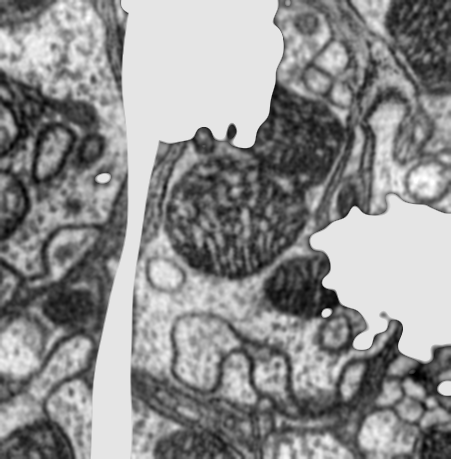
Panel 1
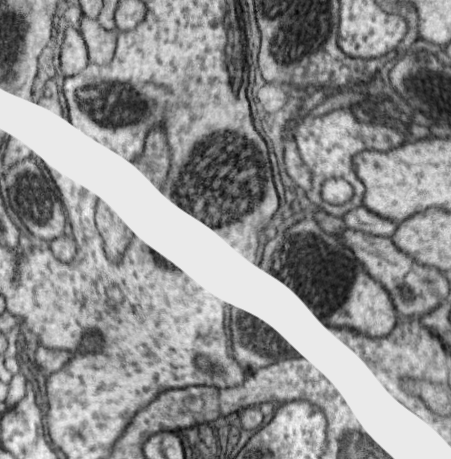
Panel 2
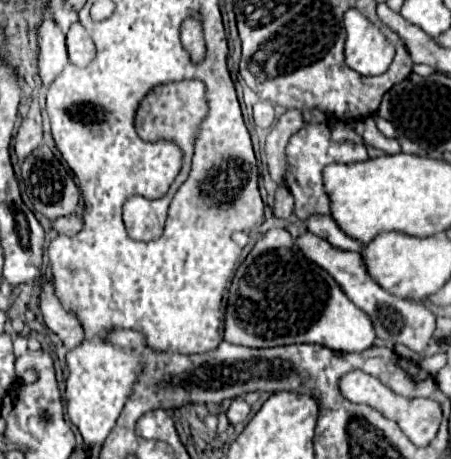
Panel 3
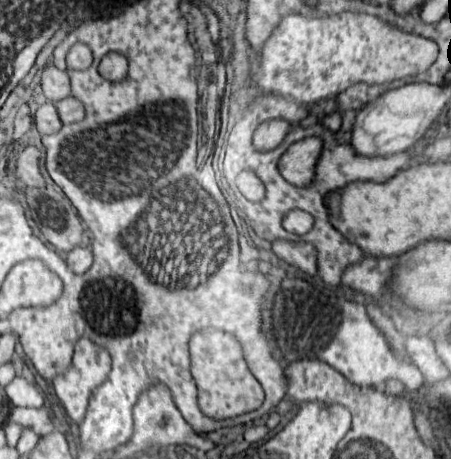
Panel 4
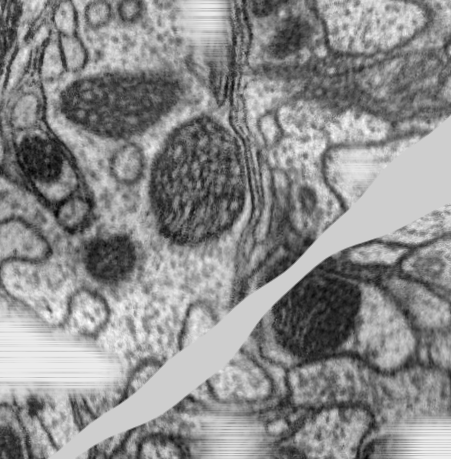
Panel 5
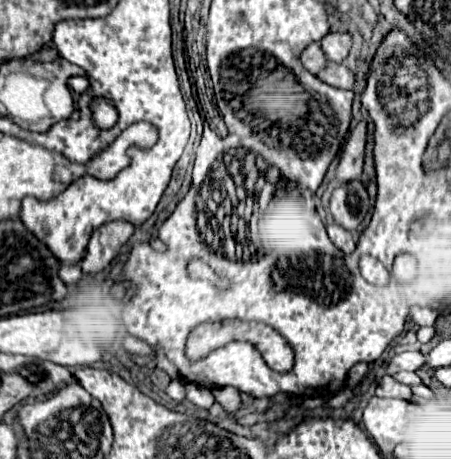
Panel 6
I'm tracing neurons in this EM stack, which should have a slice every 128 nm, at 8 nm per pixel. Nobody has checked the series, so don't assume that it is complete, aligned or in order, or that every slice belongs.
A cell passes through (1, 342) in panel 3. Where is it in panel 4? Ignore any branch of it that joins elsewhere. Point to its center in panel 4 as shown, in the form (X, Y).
(39, 420)

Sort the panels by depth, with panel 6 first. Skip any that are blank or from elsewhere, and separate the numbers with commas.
6, 1, 4, 5, 2, 3

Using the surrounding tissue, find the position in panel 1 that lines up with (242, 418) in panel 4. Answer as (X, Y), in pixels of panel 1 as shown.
(199, 396)

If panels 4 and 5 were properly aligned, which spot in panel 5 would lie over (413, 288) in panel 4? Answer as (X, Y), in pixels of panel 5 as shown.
(449, 268)

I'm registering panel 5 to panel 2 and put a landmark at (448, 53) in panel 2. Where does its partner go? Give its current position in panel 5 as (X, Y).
(441, 52)

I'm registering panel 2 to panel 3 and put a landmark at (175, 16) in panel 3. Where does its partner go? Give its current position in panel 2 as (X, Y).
(188, 5)

